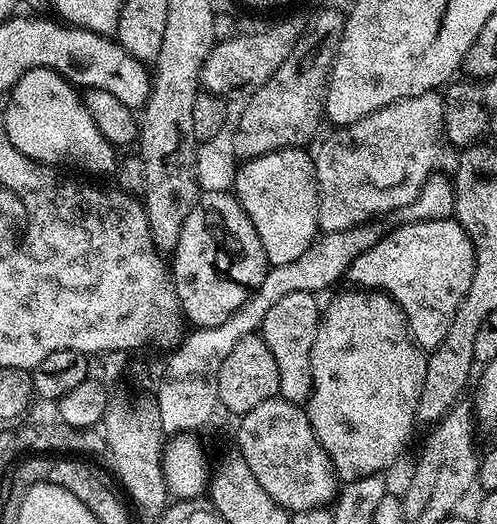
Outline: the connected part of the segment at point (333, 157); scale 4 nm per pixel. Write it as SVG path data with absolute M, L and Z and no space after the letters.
M436 91L397 100L359 122L333 130L315 152L318 229L346 232L396 208L408 209L423 182L434 175L444 126L445 98Z

